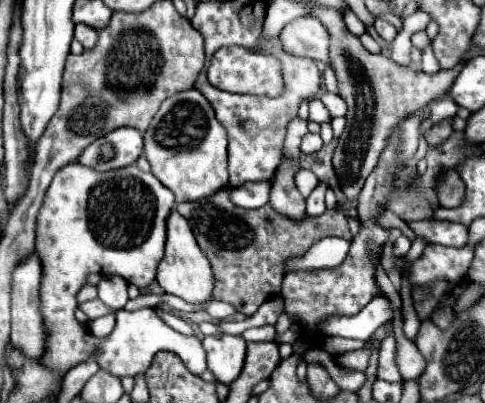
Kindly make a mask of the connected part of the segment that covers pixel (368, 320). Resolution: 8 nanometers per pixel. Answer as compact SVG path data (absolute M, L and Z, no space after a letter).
M381 293L378 299L372 299L358 315L324 319L324 323L320 323L320 333L330 337L334 335L334 337L350 337L366 341L388 319L392 319L392 307L388 297Z

